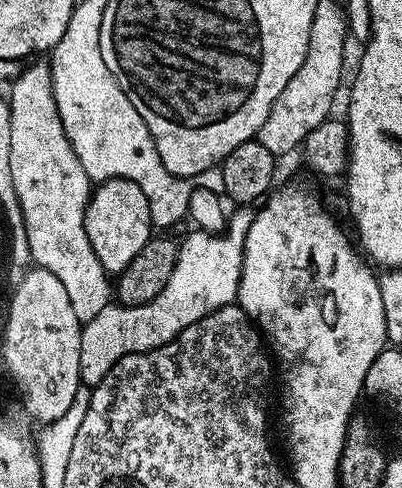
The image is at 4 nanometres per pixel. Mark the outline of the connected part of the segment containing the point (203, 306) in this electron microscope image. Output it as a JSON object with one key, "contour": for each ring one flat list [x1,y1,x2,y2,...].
{"contour":[[229,267,229,275,175,275,167,285,147,305,123,307,110,305,103,308,89,323,81,329,79,345,79,373,81,382,86,388,92,389,121,360,124,355,134,355,162,347,171,341,187,325,195,325,203,317,207,317,215,309,226,307,234,302,239,289,241,270]]}

